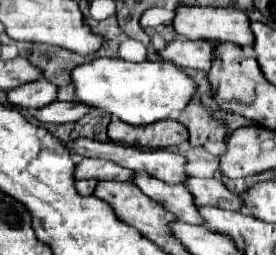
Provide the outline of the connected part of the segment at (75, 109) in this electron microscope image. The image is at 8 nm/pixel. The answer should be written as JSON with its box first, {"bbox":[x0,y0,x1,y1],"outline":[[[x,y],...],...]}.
{"bbox":[33,102,89,124],"outline":[[[51,102],[51,106],[43,106],[41,110],[33,112],[33,116],[39,122],[51,122],[51,124],[63,124],[63,122],[75,122],[87,114],[89,106],[81,106],[79,102]]]}

